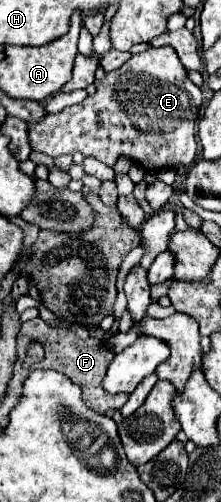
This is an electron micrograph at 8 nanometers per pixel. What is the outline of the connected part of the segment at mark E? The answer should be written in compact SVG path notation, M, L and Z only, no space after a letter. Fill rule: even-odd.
M152 47L144 53L132 55L132 59L124 63L120 69L110 71L104 79L96 81L96 93L86 97L80 105L72 105L56 115L46 115L38 123L28 123L30 143L34 151L46 153L50 157L82 153L84 157L94 157L110 167L118 161L118 157L124 155L148 173L158 173L162 169L174 169L178 165L190 165L194 161L194 129L200 107L202 91L188 79L186 69L180 63L176 51L172 47Z

